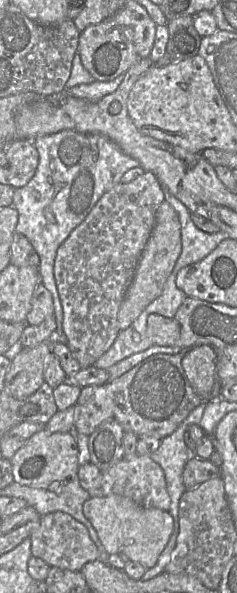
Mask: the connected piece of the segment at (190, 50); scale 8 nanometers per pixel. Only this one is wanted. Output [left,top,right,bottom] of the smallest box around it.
[154,16,201,67]

